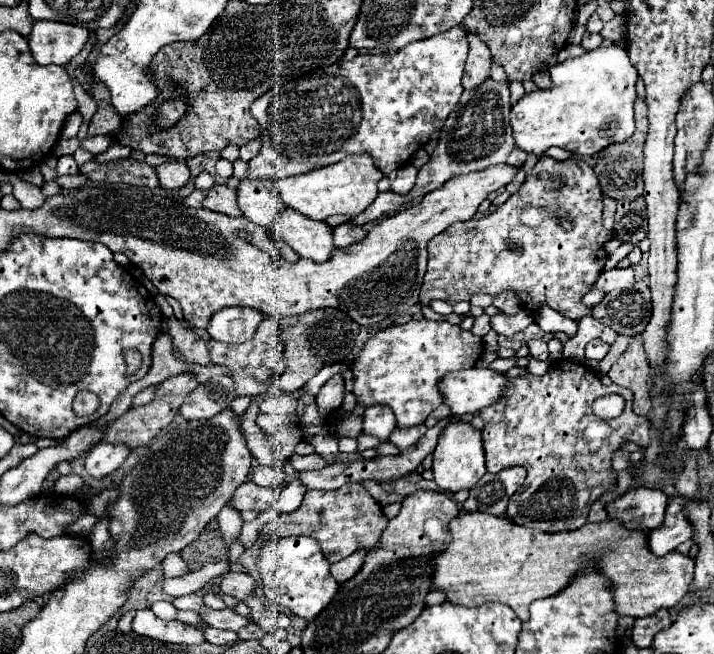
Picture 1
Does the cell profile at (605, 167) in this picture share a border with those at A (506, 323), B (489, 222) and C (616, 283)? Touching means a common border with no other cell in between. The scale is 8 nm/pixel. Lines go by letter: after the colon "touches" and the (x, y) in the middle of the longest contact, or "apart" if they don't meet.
A: apart
B: touches (598, 180)
C: apart

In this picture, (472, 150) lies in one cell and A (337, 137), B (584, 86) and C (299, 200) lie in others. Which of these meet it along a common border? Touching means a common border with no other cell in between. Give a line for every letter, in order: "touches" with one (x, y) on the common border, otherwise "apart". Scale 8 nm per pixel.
A: touches (452, 109)
B: touches (510, 126)
C: touches (368, 206)

